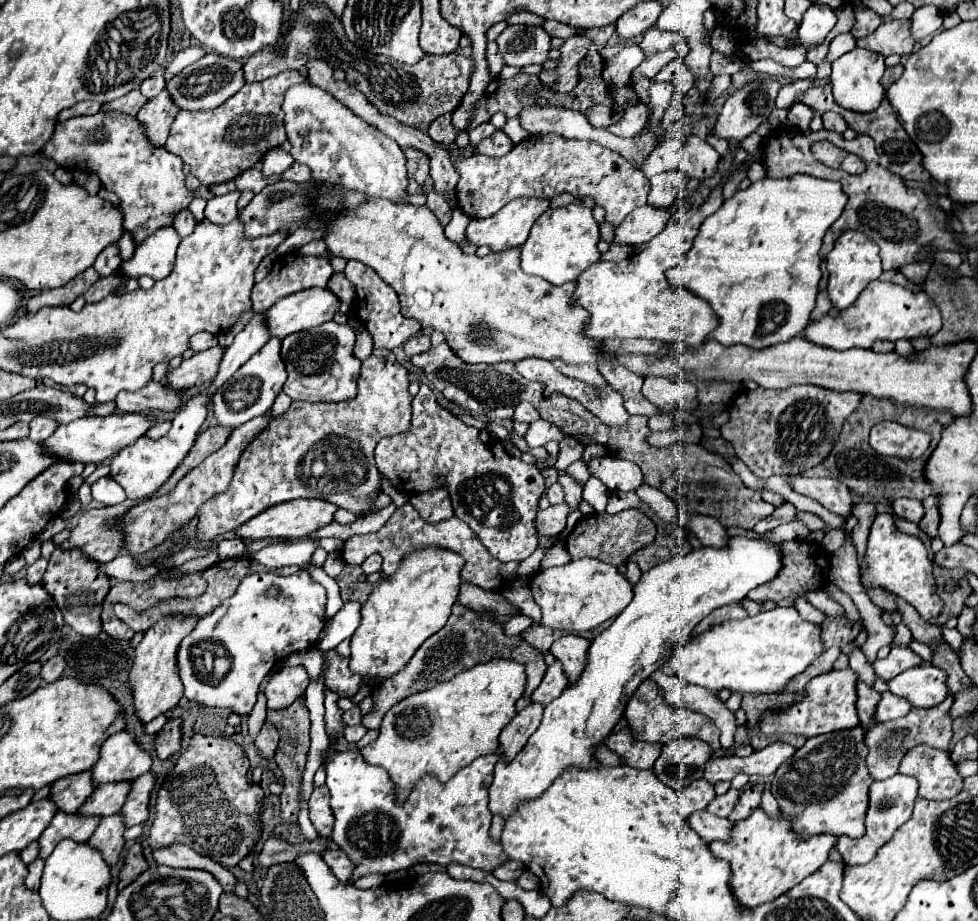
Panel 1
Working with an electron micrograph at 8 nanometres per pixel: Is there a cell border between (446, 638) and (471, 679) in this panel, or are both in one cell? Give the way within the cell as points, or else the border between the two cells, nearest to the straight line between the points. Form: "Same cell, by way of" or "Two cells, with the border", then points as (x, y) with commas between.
Two cells, with the border (441, 683), (447, 682), (449, 679), (454, 678), (454, 676), (470, 670), (470, 668), (478, 664), (492, 660)

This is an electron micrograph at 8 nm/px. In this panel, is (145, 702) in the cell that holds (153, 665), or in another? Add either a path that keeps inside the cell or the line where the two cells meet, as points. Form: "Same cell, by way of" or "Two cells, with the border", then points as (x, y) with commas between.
Same cell, by way of (147, 684)

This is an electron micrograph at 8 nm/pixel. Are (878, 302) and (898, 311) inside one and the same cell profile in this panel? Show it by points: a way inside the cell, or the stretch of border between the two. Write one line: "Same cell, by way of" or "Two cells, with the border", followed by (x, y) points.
Same cell, by way of (888, 307)

